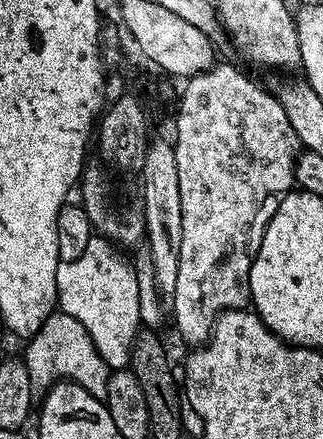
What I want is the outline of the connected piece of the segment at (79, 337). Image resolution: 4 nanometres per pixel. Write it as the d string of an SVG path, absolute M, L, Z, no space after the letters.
M56 310L46 319L44 326L29 337L24 353L28 378L32 378L35 393L42 394L59 382L78 384L84 390L99 398L105 397L111 369L107 368L104 358L96 350L92 338L88 338L88 330L76 322L68 313Z

